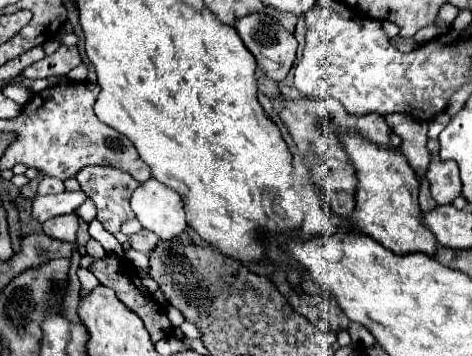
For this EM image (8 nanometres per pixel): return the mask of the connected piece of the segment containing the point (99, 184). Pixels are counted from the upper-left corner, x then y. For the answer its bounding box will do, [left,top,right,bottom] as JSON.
[76,166,138,232]

